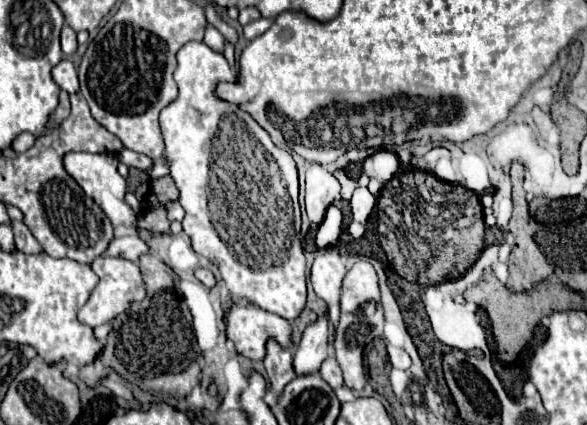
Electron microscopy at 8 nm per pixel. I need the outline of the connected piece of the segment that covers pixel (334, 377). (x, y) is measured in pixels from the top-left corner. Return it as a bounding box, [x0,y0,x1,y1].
[319,354,343,388]

